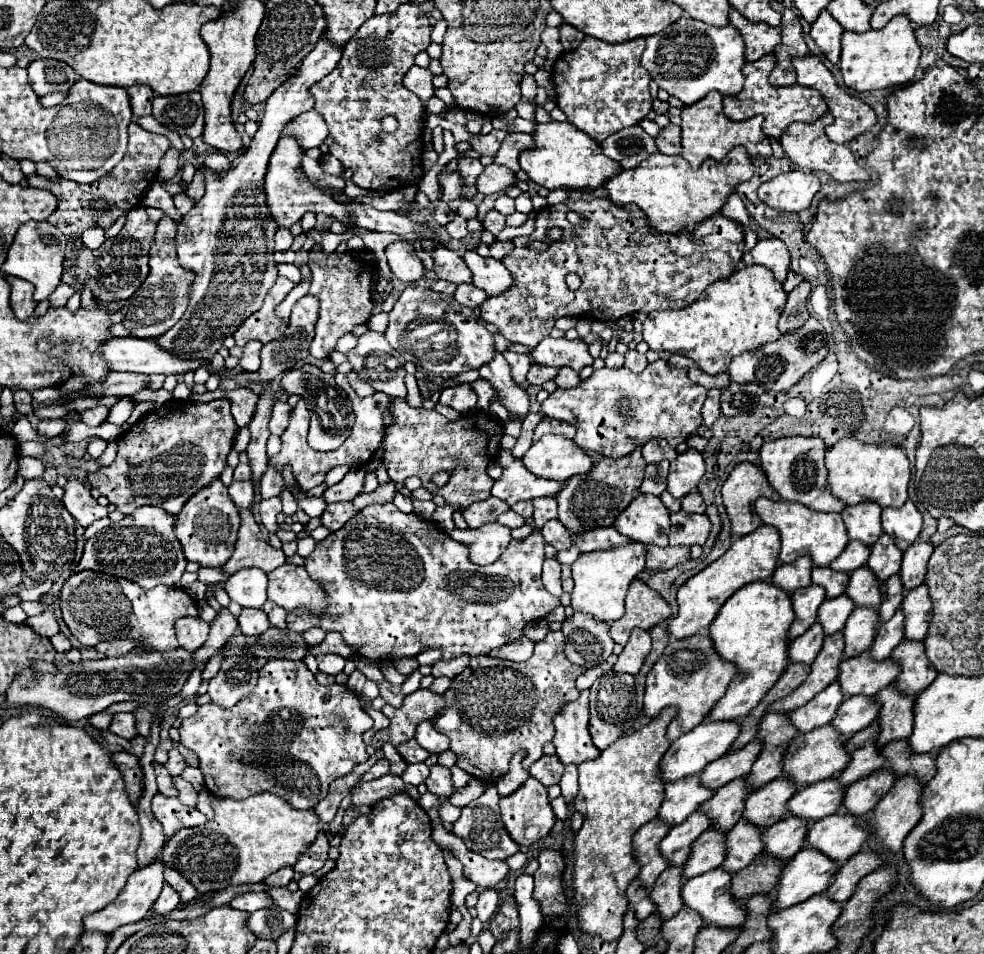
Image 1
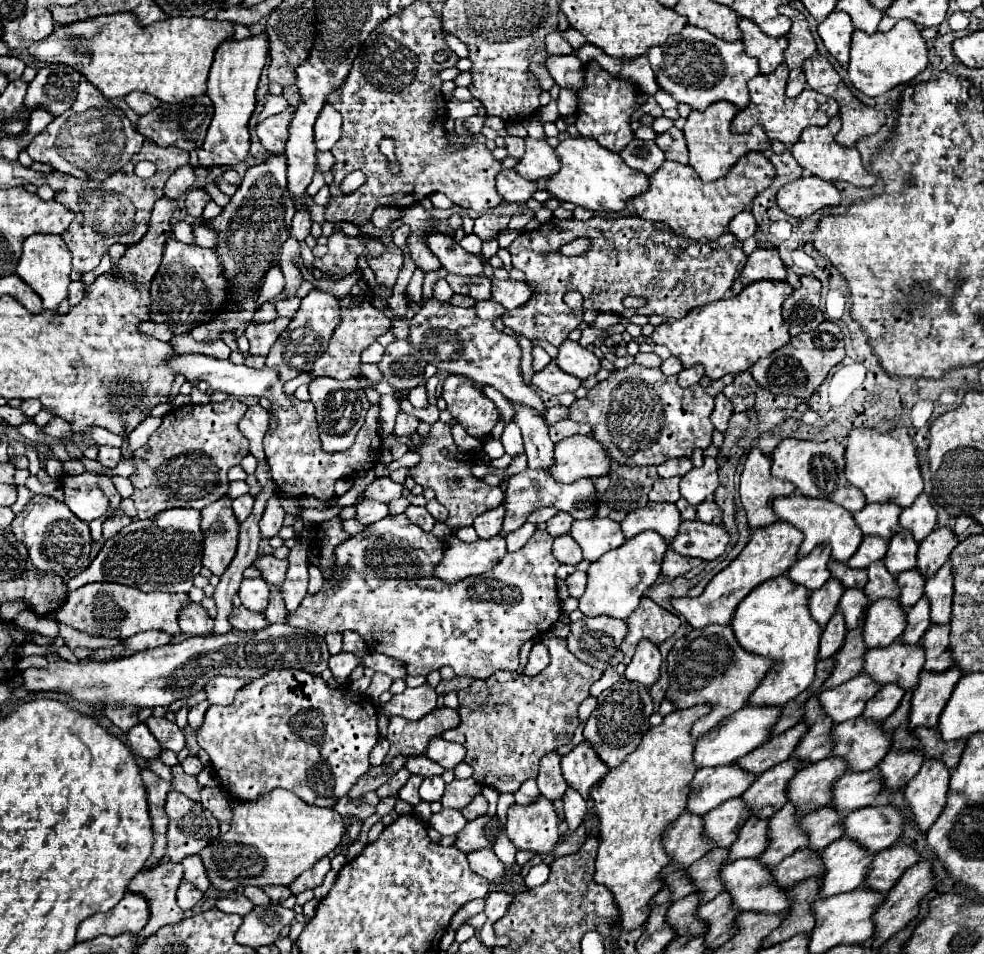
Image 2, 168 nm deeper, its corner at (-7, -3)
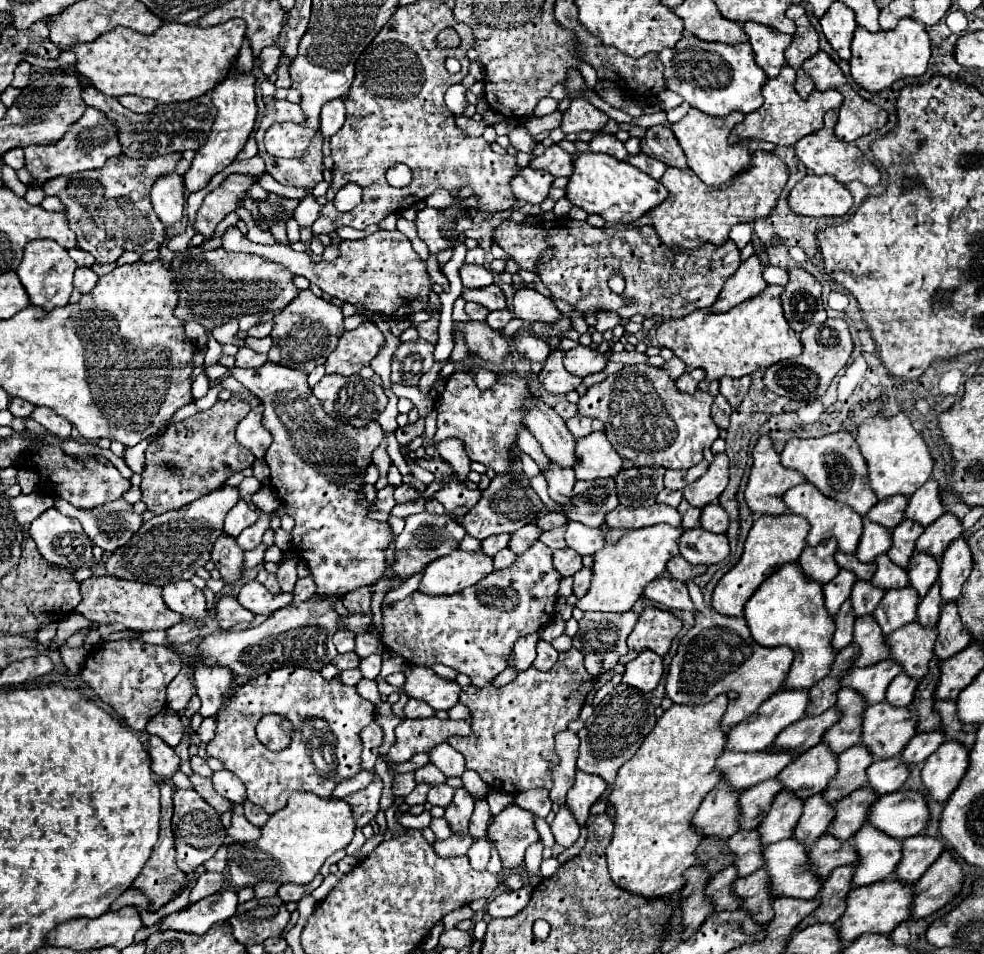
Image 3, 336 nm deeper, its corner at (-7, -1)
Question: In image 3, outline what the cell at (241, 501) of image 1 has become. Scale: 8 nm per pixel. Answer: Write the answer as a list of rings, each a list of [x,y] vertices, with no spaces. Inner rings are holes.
[[[239,499],[237,505],[225,517],[225,533],[231,537],[237,537],[245,527],[253,525],[255,521],[257,521],[257,513],[251,509],[249,503]]]

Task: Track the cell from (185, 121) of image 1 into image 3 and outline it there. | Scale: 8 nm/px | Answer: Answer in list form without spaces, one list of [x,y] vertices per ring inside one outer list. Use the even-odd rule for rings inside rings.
[[[83,85],[81,97],[83,97],[85,105],[101,109],[109,119],[117,121],[117,133],[119,133],[119,141],[123,145],[123,153],[129,157],[139,157],[139,159],[167,155],[173,151],[183,153],[187,149],[197,151],[207,141],[207,135],[209,135],[211,123],[213,123],[211,119],[215,119],[215,113],[217,113],[209,95],[181,101],[181,103],[157,105],[153,109],[153,113],[149,113],[149,115],[137,115],[137,113],[125,109],[117,99],[99,93],[93,85]]]

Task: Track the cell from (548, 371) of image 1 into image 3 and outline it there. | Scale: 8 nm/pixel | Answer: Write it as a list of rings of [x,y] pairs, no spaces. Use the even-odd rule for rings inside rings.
[[[551,351],[541,373],[537,375],[539,385],[553,395],[569,393],[581,385],[581,377],[575,377],[573,373],[565,371],[563,365],[563,351]]]

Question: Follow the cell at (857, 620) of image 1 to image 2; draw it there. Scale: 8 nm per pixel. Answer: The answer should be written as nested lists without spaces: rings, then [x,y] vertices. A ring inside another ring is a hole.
[[[897,599],[875,601],[865,617],[863,637],[869,649],[891,645],[907,627],[907,613]]]

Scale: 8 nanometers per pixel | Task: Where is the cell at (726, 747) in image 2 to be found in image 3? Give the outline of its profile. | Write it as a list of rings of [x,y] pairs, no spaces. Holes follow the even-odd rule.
[[[805,689],[777,691],[775,697],[769,697],[769,701],[765,701],[757,709],[757,713],[749,715],[745,721],[741,721],[741,725],[731,727],[731,731],[725,737],[725,751],[763,751],[763,749],[767,749],[787,725],[805,717],[807,701],[809,701],[809,697],[807,697]]]

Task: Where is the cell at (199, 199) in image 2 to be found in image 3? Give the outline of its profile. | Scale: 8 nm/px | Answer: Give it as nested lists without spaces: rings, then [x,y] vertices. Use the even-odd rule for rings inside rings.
[[[233,173],[229,175],[215,191],[211,191],[203,205],[197,211],[195,231],[203,233],[205,237],[211,237],[215,231],[215,225],[231,211],[237,209],[237,201],[245,197],[249,185],[255,183],[255,177]]]

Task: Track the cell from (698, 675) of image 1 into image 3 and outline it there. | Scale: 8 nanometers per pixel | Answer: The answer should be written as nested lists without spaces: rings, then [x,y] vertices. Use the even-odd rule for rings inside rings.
[[[699,605],[695,625],[681,639],[679,649],[669,665],[667,697],[679,705],[705,705],[719,693],[735,691],[737,697],[729,701],[721,727],[733,727],[781,689],[785,673],[793,661],[789,647],[761,647],[753,641],[743,617],[725,617],[713,613],[709,605]]]

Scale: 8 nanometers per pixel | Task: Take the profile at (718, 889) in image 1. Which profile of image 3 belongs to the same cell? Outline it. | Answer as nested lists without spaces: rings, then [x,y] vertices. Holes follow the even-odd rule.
[[[795,839],[767,845],[763,851],[763,869],[767,871],[773,897],[815,899],[821,889],[817,873],[811,871],[807,849]]]

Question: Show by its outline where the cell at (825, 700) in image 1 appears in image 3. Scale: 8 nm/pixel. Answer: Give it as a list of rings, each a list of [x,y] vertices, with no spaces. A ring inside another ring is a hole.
[[[885,659],[871,667],[851,669],[849,673],[845,673],[845,677],[841,677],[841,687],[855,689],[867,705],[877,705],[885,699],[887,685],[899,673],[901,673],[901,667],[895,661]]]

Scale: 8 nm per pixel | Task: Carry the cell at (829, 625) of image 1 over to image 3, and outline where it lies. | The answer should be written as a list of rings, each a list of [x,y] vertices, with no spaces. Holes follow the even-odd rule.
[[[857,581],[853,585],[853,591],[851,591],[851,605],[853,605],[853,611],[857,613],[857,617],[861,615],[869,615],[875,611],[877,603],[881,601],[885,591],[881,591],[879,587],[873,587],[871,583],[867,581]]]

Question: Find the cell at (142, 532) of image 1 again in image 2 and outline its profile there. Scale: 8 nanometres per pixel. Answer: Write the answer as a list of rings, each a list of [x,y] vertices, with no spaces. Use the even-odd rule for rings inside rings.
[[[189,507],[161,511],[153,519],[133,521],[129,527],[119,531],[119,535],[107,539],[95,561],[81,575],[69,581],[69,591],[93,581],[111,581],[137,587],[145,593],[189,593],[189,589],[193,587],[193,577],[201,571],[201,555],[201,511]]]

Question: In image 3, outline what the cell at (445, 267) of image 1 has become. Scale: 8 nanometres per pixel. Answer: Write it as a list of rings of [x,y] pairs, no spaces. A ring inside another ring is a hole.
[[[489,285],[489,289],[463,289],[461,297],[465,301],[473,301],[473,303],[479,303],[479,305],[487,307],[489,311],[507,307],[505,297],[503,297],[503,293],[497,285]]]

